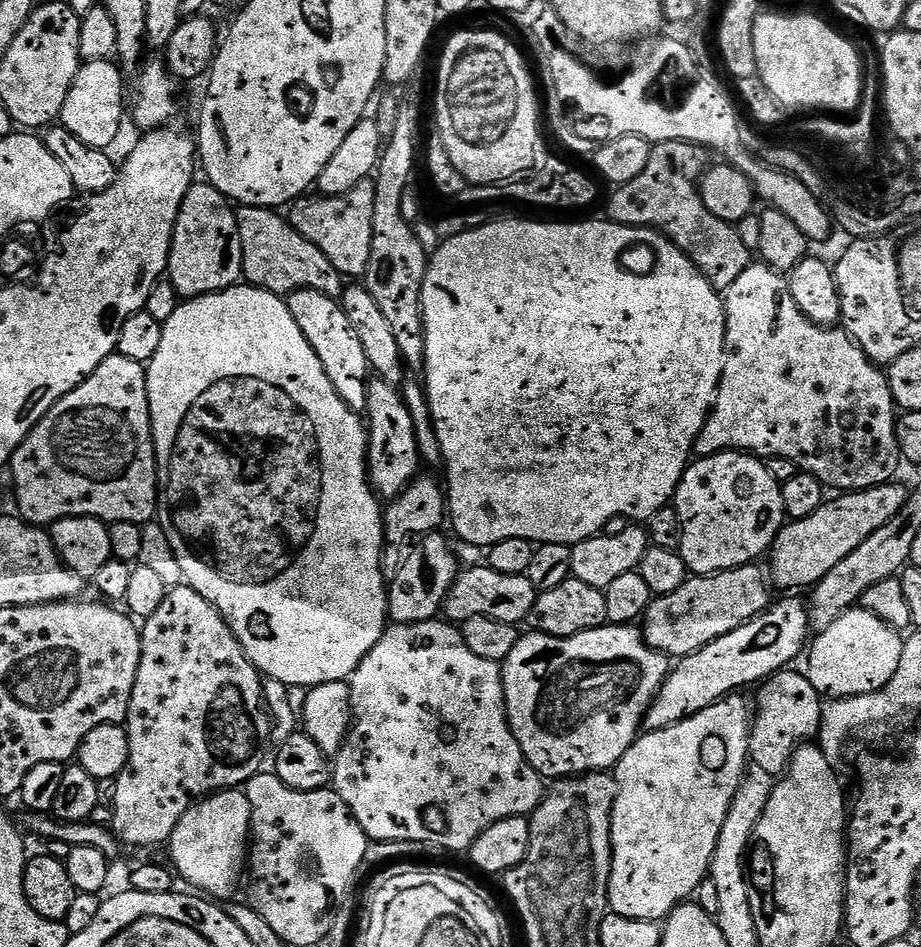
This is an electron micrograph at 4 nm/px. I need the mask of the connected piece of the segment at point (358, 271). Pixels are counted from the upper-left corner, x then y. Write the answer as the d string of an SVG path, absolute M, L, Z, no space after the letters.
M371 179L363 180L354 190L337 196L308 194L291 205L290 222L306 242L314 242L345 278L363 278L370 262L370 242L374 238L374 190Z

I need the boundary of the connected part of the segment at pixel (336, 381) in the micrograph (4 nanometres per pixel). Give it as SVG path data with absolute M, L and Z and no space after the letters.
M298 290L287 296L286 303L294 322L298 322L298 330L302 330L314 354L318 354L318 362L322 362L326 378L330 378L338 398L342 398L346 406L363 413L367 406L366 392L370 379L368 359L366 350L362 350L362 342L358 339L354 326L350 326L350 318L346 318L339 299L318 290Z

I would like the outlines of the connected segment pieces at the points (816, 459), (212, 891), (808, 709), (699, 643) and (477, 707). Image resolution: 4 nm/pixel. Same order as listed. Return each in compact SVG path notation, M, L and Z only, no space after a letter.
M753 262L749 264L748 268L738 278L738 282L734 282L734 286L730 286L726 290L726 295L723 297L724 301L724 313L727 314L726 318L726 346L724 347L724 369L722 370L722 378L720 379L720 385L716 391L716 403L712 406L712 411L708 414L708 421L704 423L704 429L700 437L696 439L696 447L694 449L697 457L702 456L717 456L720 452L742 452L745 454L751 454L757 458L771 458L777 456L778 458L786 458L792 460L797 466L797 469L802 472L809 472L814 478L818 478L821 484L827 486L829 489L840 488L841 493L846 492L861 492L867 488L877 488L879 484L889 483L893 479L892 476L896 471L902 467L902 461L900 459L900 451L898 450L898 438L896 437L896 421L898 419L898 409L892 399L892 391L888 385L888 377L877 365L872 363L872 359L866 355L865 352L857 346L856 341L844 331L843 327L840 326L821 326L810 322L802 314L802 310L798 310L798 306L794 306L794 298L790 298L790 290L788 289L787 279L781 273L774 271L774 269L768 267L763 262Z
M221 790L195 801L182 814L170 841L179 879L189 880L194 887L201 888L196 890L212 898L230 895L240 880L240 871L246 868L251 831L252 804L247 791Z
M785 670L763 681L754 700L754 715L750 720L748 755L751 763L762 766L773 778L787 772L788 763L801 744L811 741L819 733L824 704L818 690L803 671Z
M753 562L712 576L689 575L688 581L678 586L674 594L655 597L645 610L642 617L644 640L655 652L662 652L669 658L683 658L722 638L722 634L738 630L738 626L750 622L770 607L770 580L760 566Z
M437 618L421 624L392 624L385 627L382 638L378 638L374 650L366 654L366 658L352 673L350 687L352 727L348 729L348 737L344 740L344 745L334 757L331 783L337 794L344 799L344 805L350 809L352 816L362 826L369 841L422 842L432 844L438 850L444 851L445 848L448 852L467 853L472 843L482 834L482 830L486 830L494 822L502 822L502 818L511 816L531 817L539 806L546 788L542 783L542 777L533 770L530 762L526 762L508 725L508 715L504 709L504 674L501 665L494 660L478 658L478 654L474 654L474 650L466 646L463 631L455 623Z

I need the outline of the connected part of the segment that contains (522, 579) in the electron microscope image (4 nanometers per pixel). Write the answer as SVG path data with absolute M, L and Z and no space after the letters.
M481 566L472 568L469 572L461 571L457 575L448 597L444 599L442 612L452 622L463 622L475 616L485 616L494 618L498 622L520 626L527 621L537 595L538 591L528 581L527 575L498 574L498 570Z

